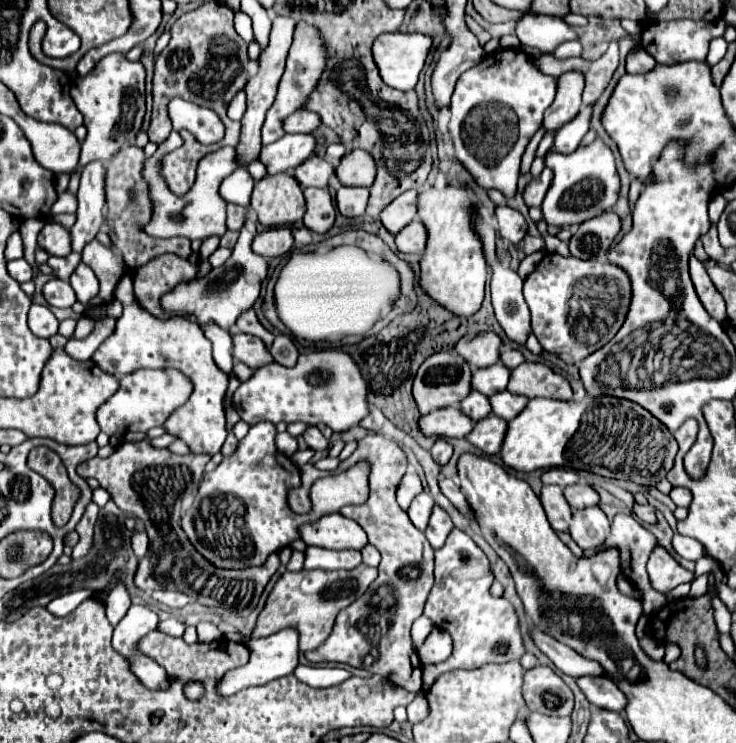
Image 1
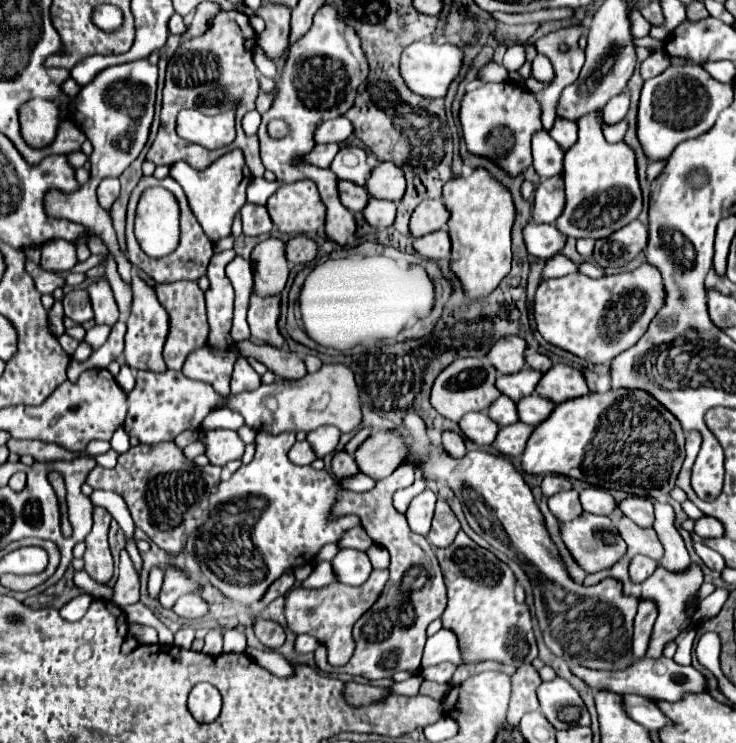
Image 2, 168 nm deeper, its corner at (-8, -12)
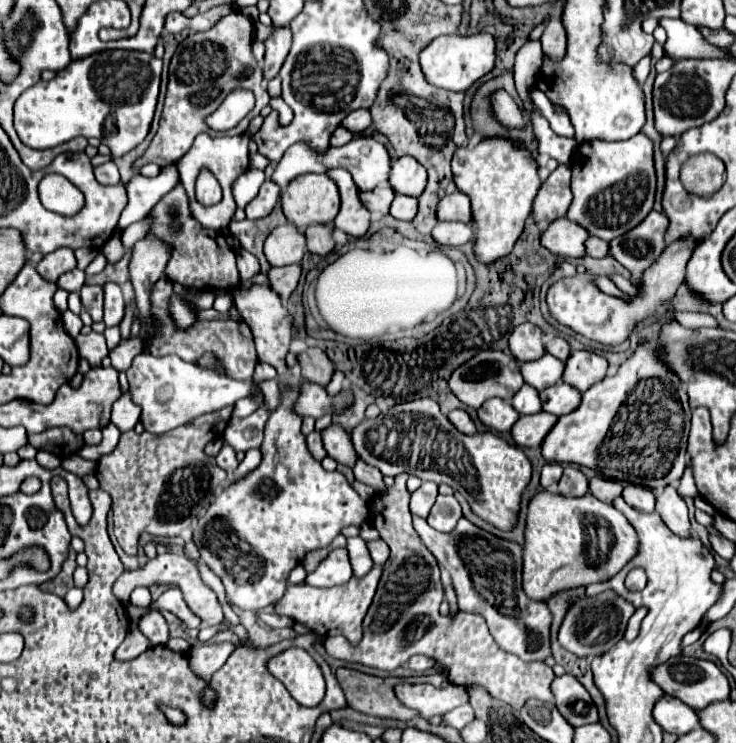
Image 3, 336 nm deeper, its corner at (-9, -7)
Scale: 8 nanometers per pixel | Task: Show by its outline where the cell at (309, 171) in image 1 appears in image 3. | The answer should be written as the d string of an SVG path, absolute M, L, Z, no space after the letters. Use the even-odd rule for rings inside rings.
M389 185L385 187L375 187L373 191L359 191L361 203L371 211L371 213L389 213L389 203L393 201L395 193Z

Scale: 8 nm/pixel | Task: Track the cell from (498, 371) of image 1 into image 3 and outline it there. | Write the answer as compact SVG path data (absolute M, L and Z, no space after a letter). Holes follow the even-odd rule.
M545 353L537 361L529 361L529 363L521 365L521 375L523 375L525 383L535 387L537 391L543 391L543 389L555 385L561 379L561 371L563 371L563 361L553 359L553 355L549 355L549 353Z

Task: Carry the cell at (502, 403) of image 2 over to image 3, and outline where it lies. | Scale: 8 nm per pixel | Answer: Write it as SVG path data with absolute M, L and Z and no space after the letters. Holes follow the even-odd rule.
M523 385L511 399L511 405L513 409L519 413L519 415L533 415L533 413L539 413L541 411L541 401L539 401L539 393L537 389L529 387L529 385Z

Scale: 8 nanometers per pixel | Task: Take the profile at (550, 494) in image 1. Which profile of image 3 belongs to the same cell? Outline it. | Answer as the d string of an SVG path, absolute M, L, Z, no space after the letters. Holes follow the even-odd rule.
M567 467L567 469L565 469L565 475L563 475L561 481L559 481L557 493L569 495L569 497L581 497L581 495L585 495L587 491L589 491L589 489L587 489L587 477L585 477L579 469Z

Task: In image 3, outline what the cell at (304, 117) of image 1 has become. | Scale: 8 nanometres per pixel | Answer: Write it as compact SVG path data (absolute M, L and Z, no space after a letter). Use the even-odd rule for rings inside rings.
M357 109L357 111L349 113L341 123L341 127L345 127L347 131L353 131L353 133L359 133L359 131L367 129L369 125L371 125L371 115L367 109Z

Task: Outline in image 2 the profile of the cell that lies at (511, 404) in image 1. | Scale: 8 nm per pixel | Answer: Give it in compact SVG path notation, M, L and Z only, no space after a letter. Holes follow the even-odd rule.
M532 394L532 396L526 396L518 402L518 414L520 414L522 422L536 426L552 414L554 406L556 404L552 404L552 400L544 398L544 396L538 396L538 394Z

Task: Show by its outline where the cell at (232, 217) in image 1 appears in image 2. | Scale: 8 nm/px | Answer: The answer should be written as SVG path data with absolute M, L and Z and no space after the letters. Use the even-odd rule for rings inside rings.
M244 204L242 212L242 224L244 224L244 234L246 236L260 236L272 230L272 220L268 216L266 206L260 204Z

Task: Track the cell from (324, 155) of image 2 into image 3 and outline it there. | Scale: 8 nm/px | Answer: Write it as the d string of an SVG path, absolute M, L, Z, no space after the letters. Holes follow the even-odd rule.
M337 127L335 133L331 135L331 147L341 147L345 143L349 143L353 139L353 133L351 131L345 131L343 127Z

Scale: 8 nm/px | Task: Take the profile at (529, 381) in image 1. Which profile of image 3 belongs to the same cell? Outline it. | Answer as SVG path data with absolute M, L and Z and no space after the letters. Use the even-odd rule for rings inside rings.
M573 351L565 361L561 381L575 387L577 391L587 391L593 383L601 381L607 371L607 361L589 351Z

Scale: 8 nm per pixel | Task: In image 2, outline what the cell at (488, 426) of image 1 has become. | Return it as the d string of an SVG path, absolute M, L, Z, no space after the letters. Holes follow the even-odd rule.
M524 422L504 426L500 428L492 446L508 458L520 458L524 454L524 444L528 442L528 436L532 436L532 428L534 426L524 424Z

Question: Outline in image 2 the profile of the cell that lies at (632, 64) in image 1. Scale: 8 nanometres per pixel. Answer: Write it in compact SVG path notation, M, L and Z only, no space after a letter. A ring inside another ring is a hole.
M656 50L656 52L650 54L650 58L646 58L640 64L640 74L642 74L644 80L648 80L648 78L654 78L654 76L662 74L668 66L670 66L670 56L662 50Z

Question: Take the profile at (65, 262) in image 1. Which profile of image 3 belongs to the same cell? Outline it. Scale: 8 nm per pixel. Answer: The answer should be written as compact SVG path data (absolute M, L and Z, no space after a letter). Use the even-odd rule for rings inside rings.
M113 235L113 237L101 247L101 253L107 257L107 263L117 263L117 261L123 257L123 253L125 253L119 235Z

